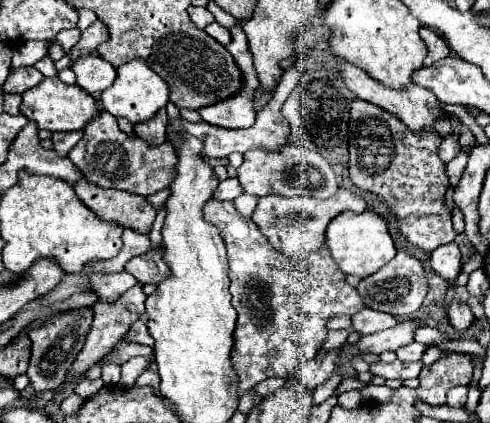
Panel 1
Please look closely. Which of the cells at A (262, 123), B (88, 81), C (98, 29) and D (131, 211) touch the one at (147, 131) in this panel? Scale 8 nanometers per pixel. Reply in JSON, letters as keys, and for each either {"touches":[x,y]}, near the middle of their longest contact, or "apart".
{"A":{"touches":[165,131]},"B":"apart","C":"apart","D":"apart"}

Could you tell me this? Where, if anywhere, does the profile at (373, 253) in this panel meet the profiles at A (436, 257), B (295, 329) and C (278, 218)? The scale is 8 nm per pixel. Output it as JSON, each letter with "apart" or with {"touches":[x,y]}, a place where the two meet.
{"A":"apart","B":{"touches":[335,262]},"C":{"touches":[344,211]}}

